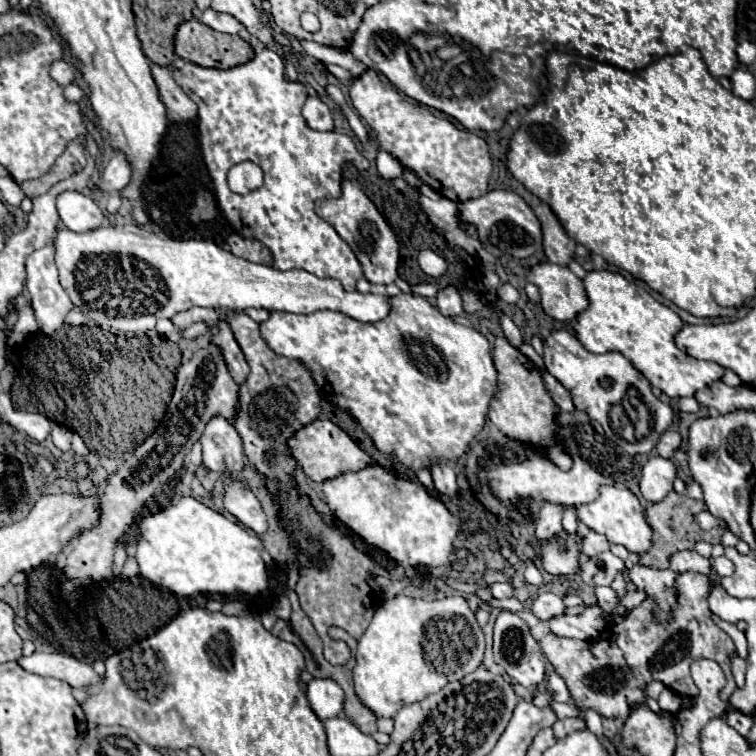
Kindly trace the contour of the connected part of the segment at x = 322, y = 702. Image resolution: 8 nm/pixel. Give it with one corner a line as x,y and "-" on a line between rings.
311,680
307,686
307,700
315,716
325,722
343,710
343,690
333,680

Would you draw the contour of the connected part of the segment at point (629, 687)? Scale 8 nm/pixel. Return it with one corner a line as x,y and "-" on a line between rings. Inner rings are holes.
685,572
677,576
675,588
679,588
679,604
675,604
675,612
671,612
671,620
667,620
667,624
655,624
655,600
645,598
619,622
611,622
595,642
557,638
555,634
547,634
539,640
539,646
543,648
549,664
559,676
563,676
575,706
581,710
591,708
611,720
625,720
635,704
645,702
647,684
653,680
663,682
679,696
695,698
699,688
689,674
689,666
695,658
711,658
723,668
727,684
719,696
729,700
737,688
729,664
735,646
733,640
709,618
711,612
707,598
711,582
705,574

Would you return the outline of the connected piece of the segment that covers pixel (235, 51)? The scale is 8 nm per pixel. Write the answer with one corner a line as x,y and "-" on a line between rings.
183,22
175,36
175,52
183,60
191,60
209,68
233,68
253,58
253,48
239,36
215,32
203,22

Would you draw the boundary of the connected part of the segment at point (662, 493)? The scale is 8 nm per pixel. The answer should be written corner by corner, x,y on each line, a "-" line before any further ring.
651,456
643,466
641,480
639,480
643,498
651,504
661,502
673,490
675,478
677,478
677,468
671,460
661,456

